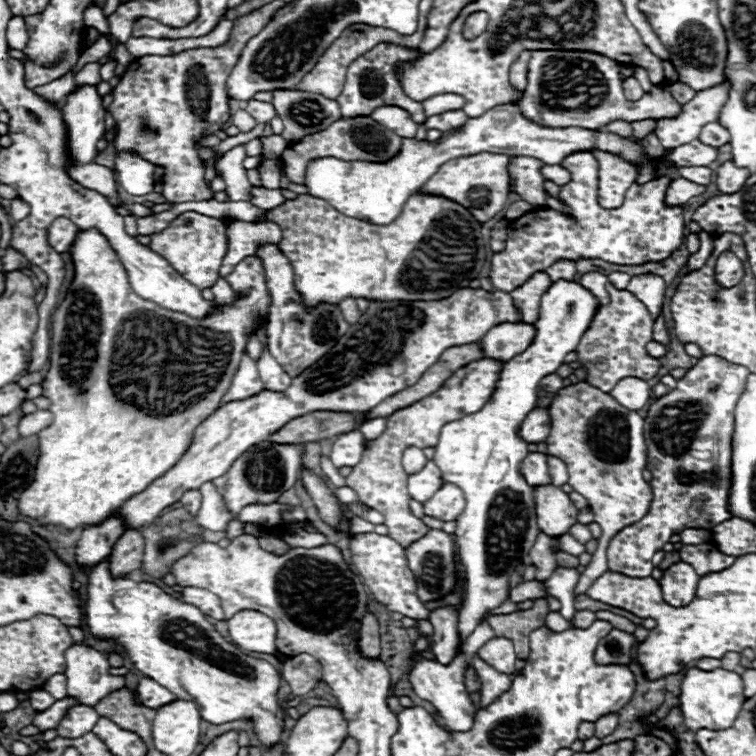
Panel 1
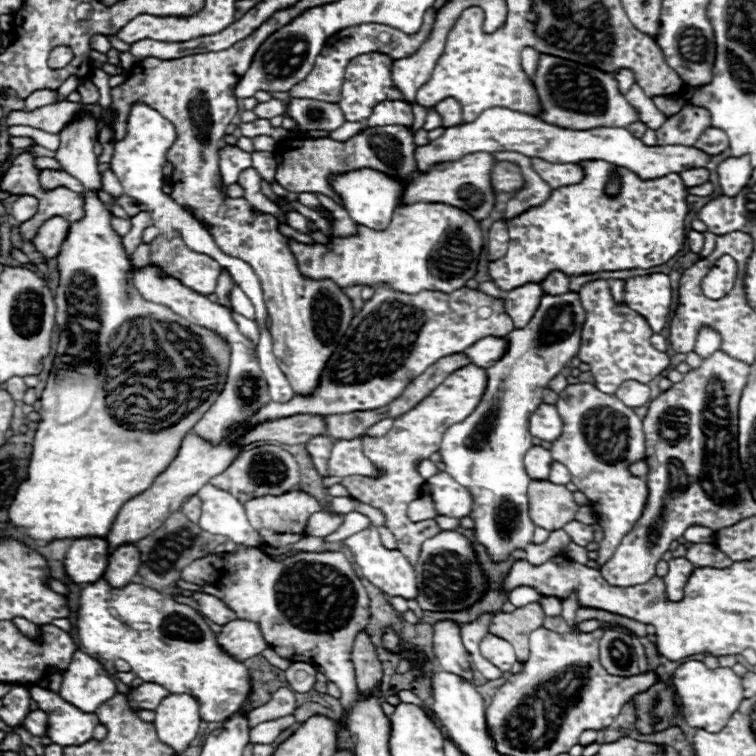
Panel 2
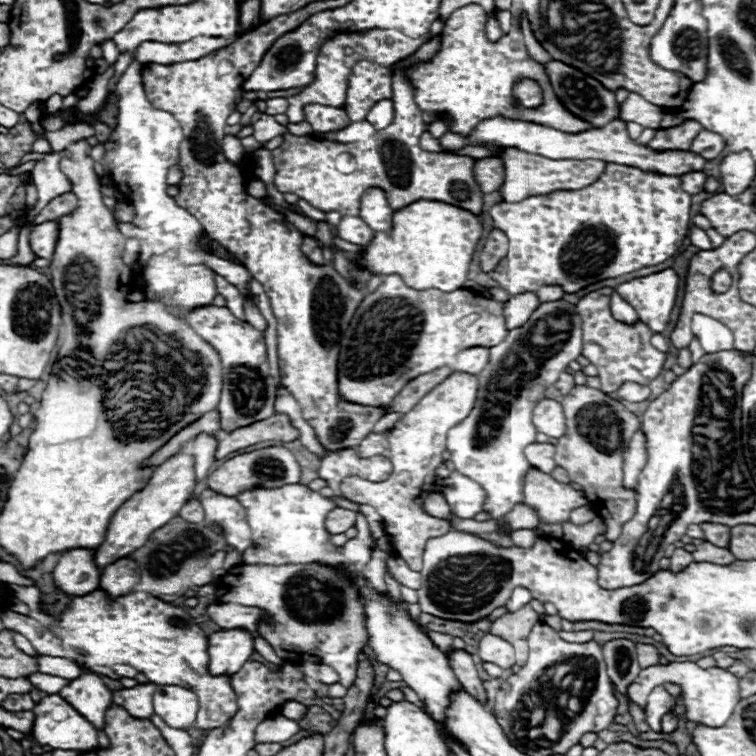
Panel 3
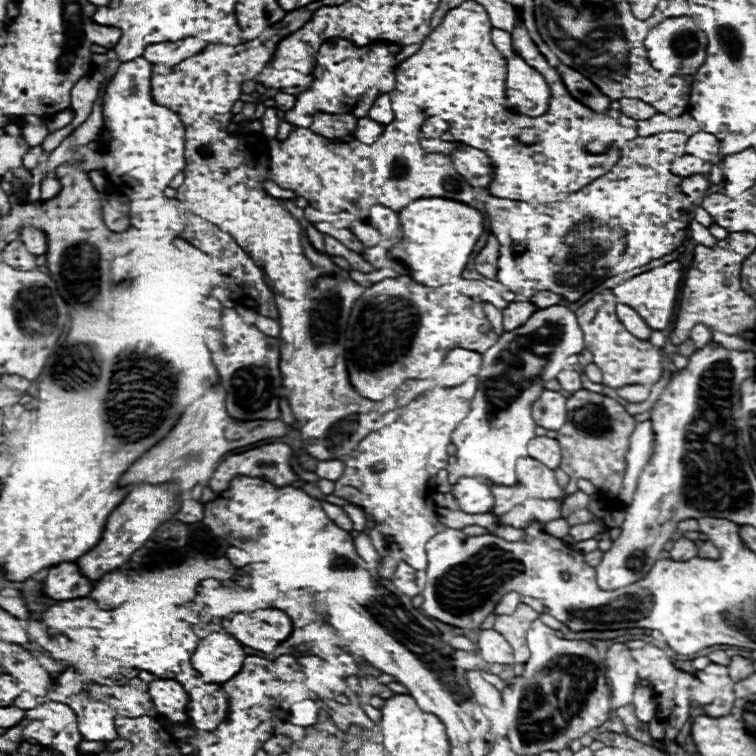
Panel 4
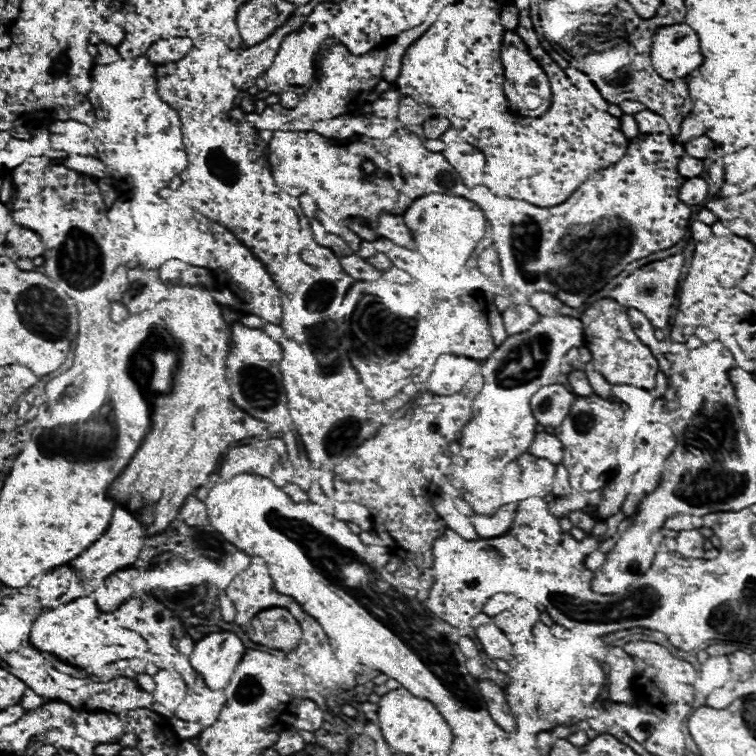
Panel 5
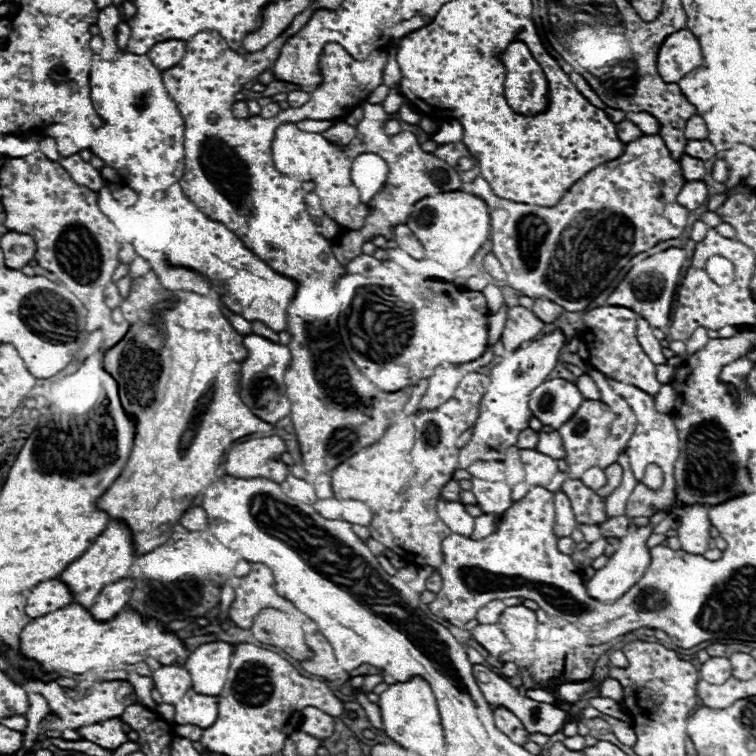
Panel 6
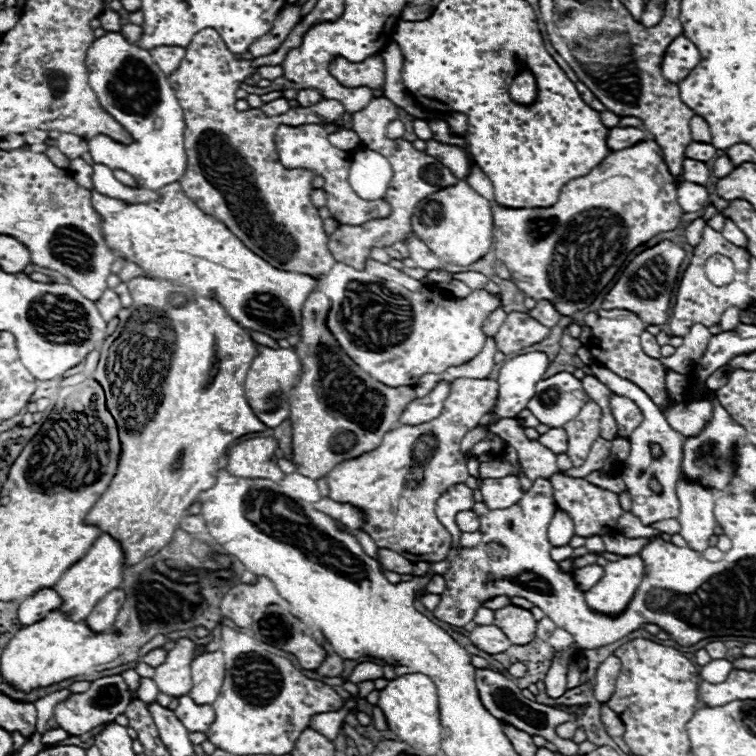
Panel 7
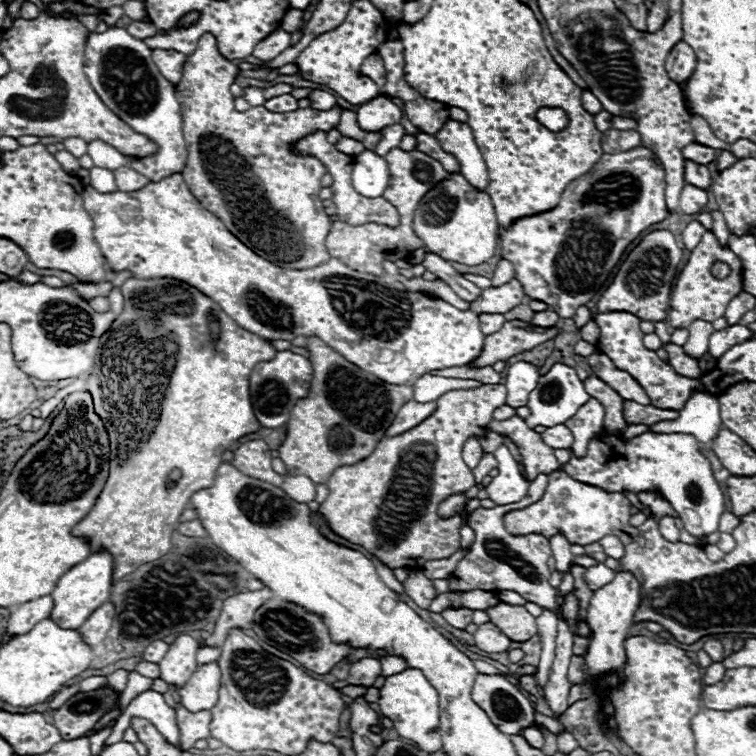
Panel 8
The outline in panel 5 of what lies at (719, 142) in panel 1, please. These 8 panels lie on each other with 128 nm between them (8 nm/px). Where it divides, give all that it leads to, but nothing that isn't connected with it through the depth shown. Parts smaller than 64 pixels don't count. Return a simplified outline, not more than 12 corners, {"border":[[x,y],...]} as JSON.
{"border":[[708,136],[688,140],[684,152],[698,160],[708,160],[714,142]]}

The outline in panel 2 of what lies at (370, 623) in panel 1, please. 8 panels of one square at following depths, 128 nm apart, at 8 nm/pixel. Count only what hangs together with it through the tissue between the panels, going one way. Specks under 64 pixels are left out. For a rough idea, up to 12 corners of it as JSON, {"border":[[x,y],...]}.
{"border":[[366,630],[354,640],[358,690],[368,696],[382,678],[376,646]]}

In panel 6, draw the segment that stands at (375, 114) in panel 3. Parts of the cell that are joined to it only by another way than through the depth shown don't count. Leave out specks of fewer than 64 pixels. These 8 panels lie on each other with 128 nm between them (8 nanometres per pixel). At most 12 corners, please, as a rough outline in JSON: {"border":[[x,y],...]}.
{"border":[[392,88],[382,102],[388,114],[396,114],[404,102],[398,88]]}

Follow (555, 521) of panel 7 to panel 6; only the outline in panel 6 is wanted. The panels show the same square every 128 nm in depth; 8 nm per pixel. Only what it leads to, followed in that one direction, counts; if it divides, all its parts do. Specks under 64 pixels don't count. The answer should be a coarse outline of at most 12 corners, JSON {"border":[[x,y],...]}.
{"border":[[564,492],[554,494],[558,538],[570,536],[578,522]]}

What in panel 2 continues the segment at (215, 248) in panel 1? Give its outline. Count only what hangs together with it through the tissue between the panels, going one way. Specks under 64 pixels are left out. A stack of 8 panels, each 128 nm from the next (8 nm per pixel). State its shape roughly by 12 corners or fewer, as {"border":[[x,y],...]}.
{"border":[[154,238],[150,260],[204,296],[222,266],[186,248],[182,238]]}

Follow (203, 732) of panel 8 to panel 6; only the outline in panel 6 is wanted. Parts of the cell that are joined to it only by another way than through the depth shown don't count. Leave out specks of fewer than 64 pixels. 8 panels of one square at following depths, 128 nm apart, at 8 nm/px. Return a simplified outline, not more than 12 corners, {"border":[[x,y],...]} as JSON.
{"border":[[190,688],[176,704],[176,724],[210,728],[218,718],[218,696]]}

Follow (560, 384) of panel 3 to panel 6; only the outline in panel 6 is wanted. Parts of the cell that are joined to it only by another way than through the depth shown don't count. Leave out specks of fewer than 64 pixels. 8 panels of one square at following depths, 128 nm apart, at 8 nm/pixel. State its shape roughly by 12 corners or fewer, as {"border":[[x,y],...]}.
{"border":[[588,374],[576,378],[584,398],[600,400],[600,392]]}

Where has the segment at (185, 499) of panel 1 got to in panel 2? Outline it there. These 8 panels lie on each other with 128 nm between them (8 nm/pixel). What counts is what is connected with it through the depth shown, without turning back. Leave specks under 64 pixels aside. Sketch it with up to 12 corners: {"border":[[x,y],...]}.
{"border":[[194,494],[180,510],[188,520],[198,522],[200,498]]}

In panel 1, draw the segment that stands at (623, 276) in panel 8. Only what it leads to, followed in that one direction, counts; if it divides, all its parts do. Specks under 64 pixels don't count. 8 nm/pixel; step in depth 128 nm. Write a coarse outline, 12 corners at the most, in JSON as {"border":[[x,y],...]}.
{"border":[[654,274],[634,276],[628,290],[656,320],[666,282]]}

